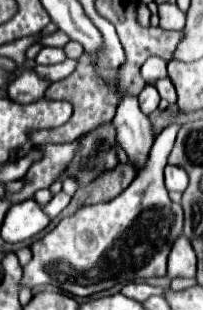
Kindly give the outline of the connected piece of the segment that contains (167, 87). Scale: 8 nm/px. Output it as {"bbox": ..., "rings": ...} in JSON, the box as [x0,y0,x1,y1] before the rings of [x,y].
{"bbox":[155,77,177,105],"rings":[[[169,77],[155,81],[155,87],[157,87],[161,99],[167,99],[169,105],[175,105],[175,101],[177,101],[177,93],[175,93],[175,87],[173,87],[173,83],[171,83]]]}

